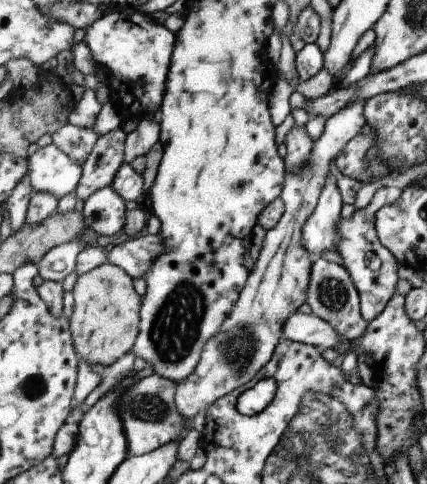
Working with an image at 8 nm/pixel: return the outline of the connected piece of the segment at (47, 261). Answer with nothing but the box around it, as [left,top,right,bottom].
[37,240,87,282]

